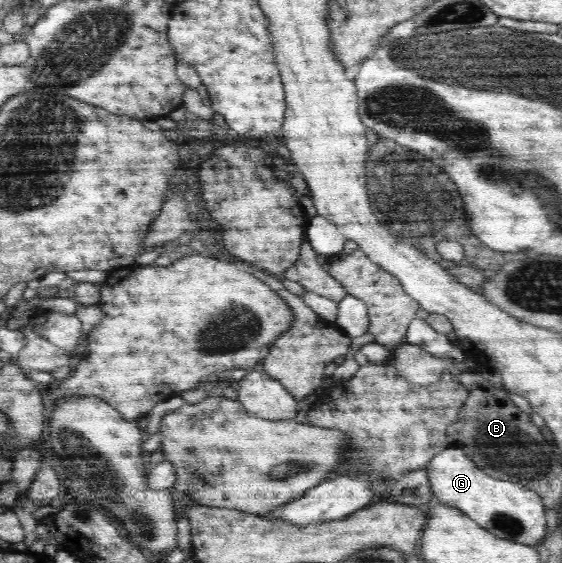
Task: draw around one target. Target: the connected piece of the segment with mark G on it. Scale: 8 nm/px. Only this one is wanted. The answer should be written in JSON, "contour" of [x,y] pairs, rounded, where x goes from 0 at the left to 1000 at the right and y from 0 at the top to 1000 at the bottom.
{"contour":[[[815,794],[786,796],[760,819],[760,854],[767,876],[786,893],[804,895],[836,917],[854,936],[891,957],[957,972],[972,956],[972,902],[950,870],[936,863],[865,844]]]}

